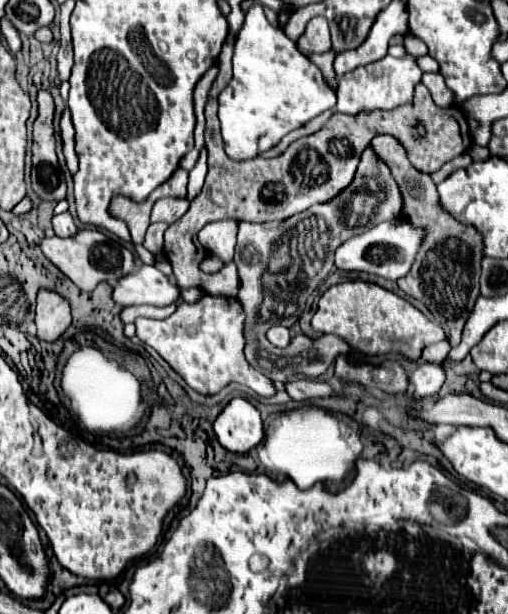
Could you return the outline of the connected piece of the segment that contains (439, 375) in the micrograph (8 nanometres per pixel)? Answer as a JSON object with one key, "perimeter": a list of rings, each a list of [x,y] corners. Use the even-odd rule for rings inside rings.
{"perimeter":[[[444,361],[436,369],[428,369],[428,363],[422,363],[414,373],[410,373],[410,385],[414,385],[414,397],[422,399],[436,395],[444,383]]]}

